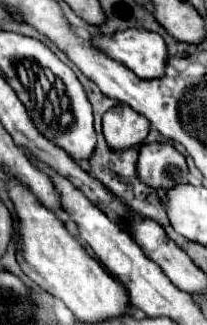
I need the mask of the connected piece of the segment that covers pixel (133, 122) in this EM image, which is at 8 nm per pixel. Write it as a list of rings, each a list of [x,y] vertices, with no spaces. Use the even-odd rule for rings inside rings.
[[[117,104],[103,114],[103,134],[111,148],[133,148],[147,138],[149,124],[133,108]]]

